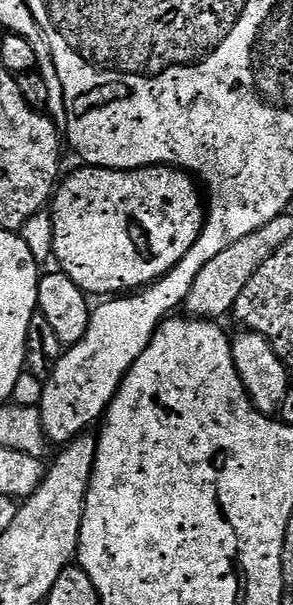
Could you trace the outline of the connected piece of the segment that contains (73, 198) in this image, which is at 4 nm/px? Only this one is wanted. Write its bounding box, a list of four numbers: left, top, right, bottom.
[50,166,205,298]

